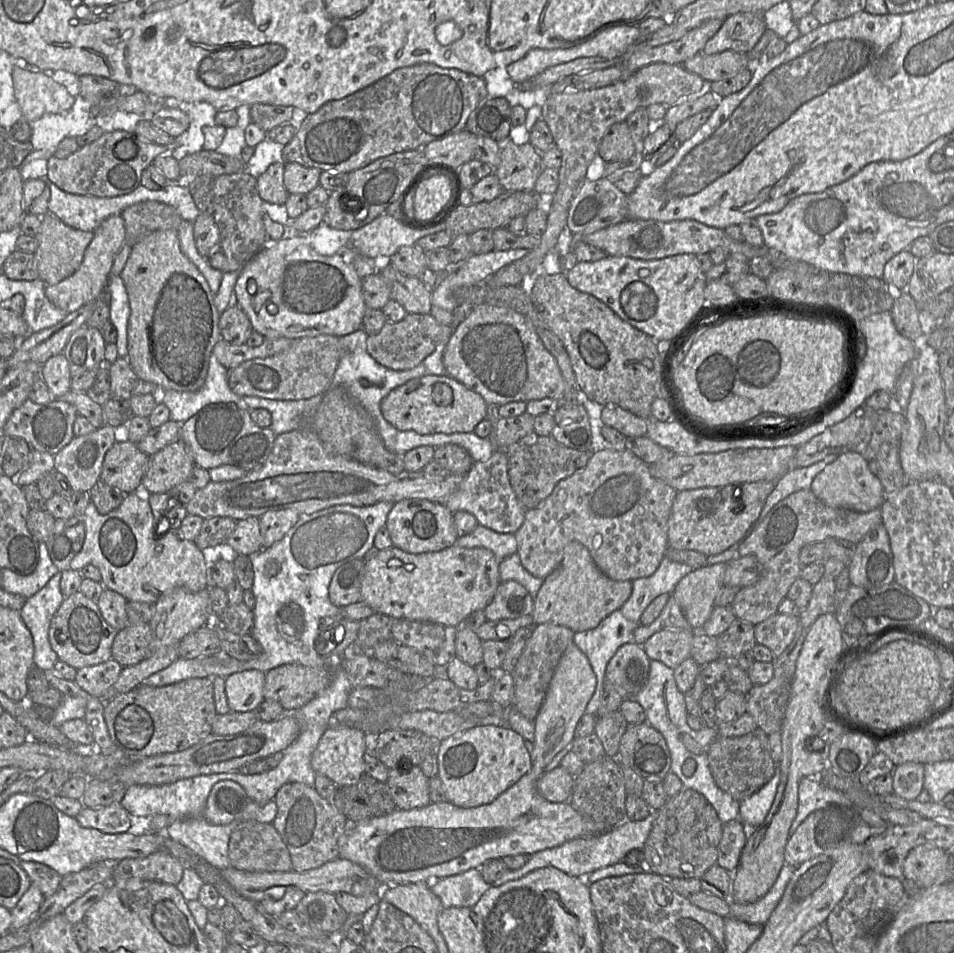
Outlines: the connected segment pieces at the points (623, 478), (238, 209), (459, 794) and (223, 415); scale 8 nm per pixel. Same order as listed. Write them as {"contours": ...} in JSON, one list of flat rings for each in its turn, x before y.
{"contours":[[[630,451,595,452,586,466,561,480,536,508,526,511,521,527,514,533,517,554,523,568,532,576,546,578,561,563,564,548,571,542,584,545,598,570,615,581,651,576,666,557,669,548,667,523,677,491,654,478,649,465]],[[240,172,219,176,198,176,187,184,200,212,211,214,219,229,219,246,226,257,224,272,240,271,264,247,264,201,257,188,257,179]],[[479,726,458,733,439,742,435,756,447,801,462,808,491,803,532,767,524,738,505,726]],[[234,402,212,403,183,422,180,440,189,450,196,466,206,470,230,465,246,471,260,467,270,455,276,434,271,428,261,428,250,416,248,406,238,406]]]}

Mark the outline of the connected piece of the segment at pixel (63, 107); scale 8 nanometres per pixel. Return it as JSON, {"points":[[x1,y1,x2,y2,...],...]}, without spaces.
{"points":[[16,67,12,72,12,81,15,98,23,118,28,122,45,113,65,113,75,102,66,86,45,72]]}

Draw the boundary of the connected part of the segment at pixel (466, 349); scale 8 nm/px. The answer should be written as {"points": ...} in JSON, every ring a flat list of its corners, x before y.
{"points":[[505,306,472,307,454,328,443,362,449,376,480,394,489,406,544,398,564,401,565,381,556,359,545,348,533,324]]}

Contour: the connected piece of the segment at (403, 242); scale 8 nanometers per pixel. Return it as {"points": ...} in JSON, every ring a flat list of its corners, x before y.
{"points":[[383,213,363,227,350,231,350,247,370,258,390,258,401,247,414,246,420,238,446,230,447,221,426,230,413,230]]}

